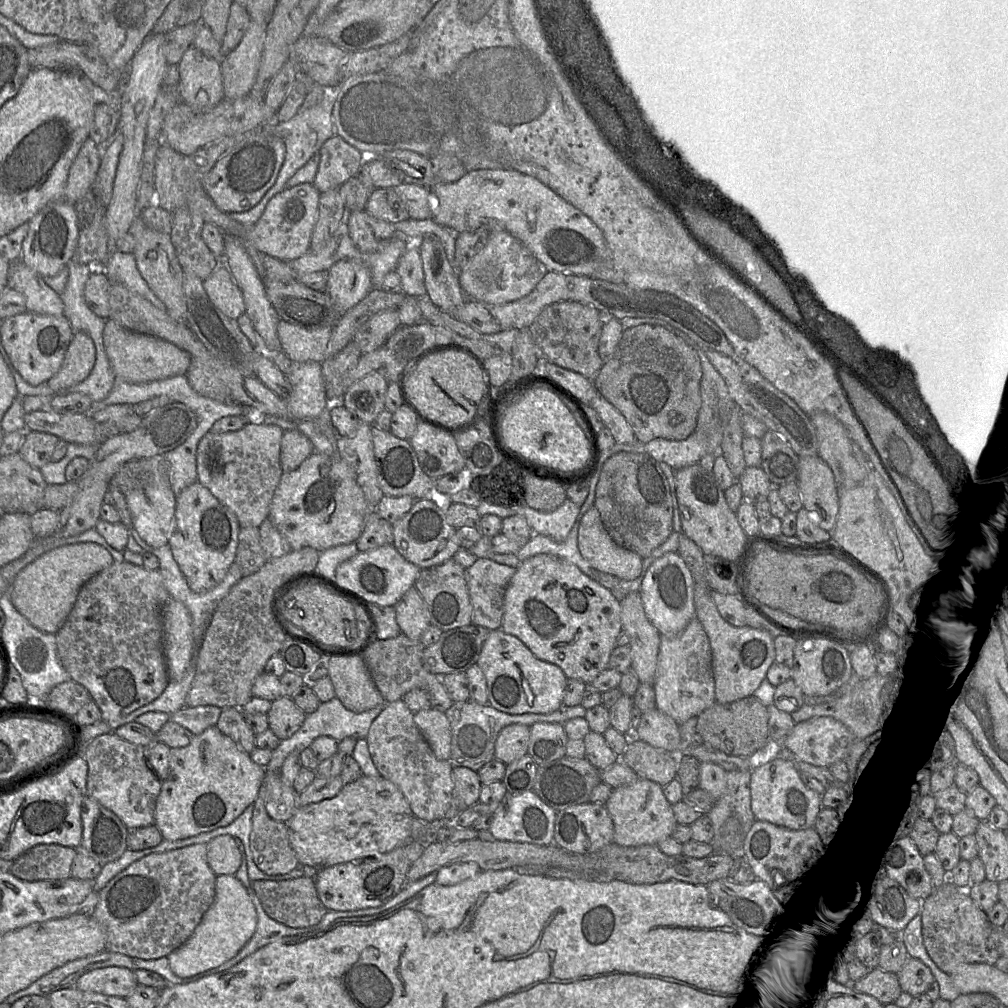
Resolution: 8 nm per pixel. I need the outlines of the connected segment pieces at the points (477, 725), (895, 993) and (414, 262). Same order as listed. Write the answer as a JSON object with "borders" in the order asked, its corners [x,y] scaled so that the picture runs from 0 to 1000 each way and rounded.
{"borders":[[[[467,694],[463,696],[450,696],[441,706],[447,722],[447,746],[445,757],[448,762],[461,761],[474,766],[482,757],[490,752],[490,741],[495,726],[507,718],[519,718],[527,720],[531,717],[556,717],[560,718],[565,713],[580,710],[578,700],[558,699],[546,708],[517,708],[507,709],[497,706],[485,698],[477,699]]],[[[868,961],[847,981],[855,986],[867,989],[876,997],[887,996],[895,985],[889,966]]],[[[407,243],[399,252],[393,269],[398,278],[400,291],[412,295],[424,293],[417,249],[413,243]]]]}

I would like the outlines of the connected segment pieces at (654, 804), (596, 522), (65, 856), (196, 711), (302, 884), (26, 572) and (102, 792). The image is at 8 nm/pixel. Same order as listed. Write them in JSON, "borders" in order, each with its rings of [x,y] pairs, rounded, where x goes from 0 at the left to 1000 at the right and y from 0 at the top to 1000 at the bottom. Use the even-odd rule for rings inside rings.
{"borders":[[[[636,771],[607,783],[599,799],[609,817],[608,835],[616,839],[652,838],[666,829],[672,817],[667,799],[658,788],[658,781]]],[[[589,501],[576,516],[573,544],[590,566],[608,570],[615,575],[630,575],[637,567],[638,554],[613,542],[606,535]]],[[[55,836],[38,837],[13,853],[10,865],[26,874],[64,872],[71,870],[70,860],[75,847],[73,840]]],[[[211,699],[183,701],[169,709],[169,714],[187,723],[191,729],[195,729],[206,721],[213,720],[219,705],[219,702]]],[[[297,870],[283,874],[254,873],[248,875],[264,907],[284,919],[303,921],[313,918],[325,905],[315,890],[312,872]]],[[[92,538],[54,544],[25,562],[15,571],[9,579],[9,594],[35,623],[56,629],[67,613],[80,582],[112,558],[110,550]]],[[[113,726],[93,732],[83,741],[87,758],[86,788],[114,807],[127,822],[154,816],[155,795],[161,774],[146,755],[146,742],[121,733]]]]}

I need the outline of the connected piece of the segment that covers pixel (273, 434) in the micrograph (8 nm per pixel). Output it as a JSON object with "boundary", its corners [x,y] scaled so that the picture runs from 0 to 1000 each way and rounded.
{"boundary":[[[252,417],[232,429],[213,430],[208,427],[196,440],[194,447],[195,477],[232,508],[238,524],[257,524],[266,513],[269,496],[281,471],[278,460],[281,430],[282,427],[276,422]]]}

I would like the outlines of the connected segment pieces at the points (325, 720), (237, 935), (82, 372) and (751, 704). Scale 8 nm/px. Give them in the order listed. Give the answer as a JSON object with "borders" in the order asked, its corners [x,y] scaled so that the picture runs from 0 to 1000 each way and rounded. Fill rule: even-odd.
{"borders":[[[[333,691],[325,696],[317,697],[315,703],[312,707],[304,709],[299,721],[289,731],[279,734],[276,740],[270,744],[268,755],[263,761],[263,770],[266,766],[277,766],[286,748],[291,745],[299,745],[302,742],[307,742],[311,734],[316,730],[326,730],[332,733],[334,737],[344,731],[362,733],[370,714],[380,704],[381,700],[382,698],[362,706],[352,707],[342,702],[338,695]]],[[[216,868],[211,895],[185,934],[166,948],[168,959],[180,970],[213,960],[238,943],[251,929],[254,919],[255,907],[243,879],[233,868]]],[[[81,328],[73,329],[59,367],[47,378],[53,390],[63,390],[85,376],[94,361],[94,352],[90,334]]],[[[748,690],[726,697],[709,696],[691,710],[690,731],[722,749],[752,753],[760,750],[763,736],[762,702]]]]}

